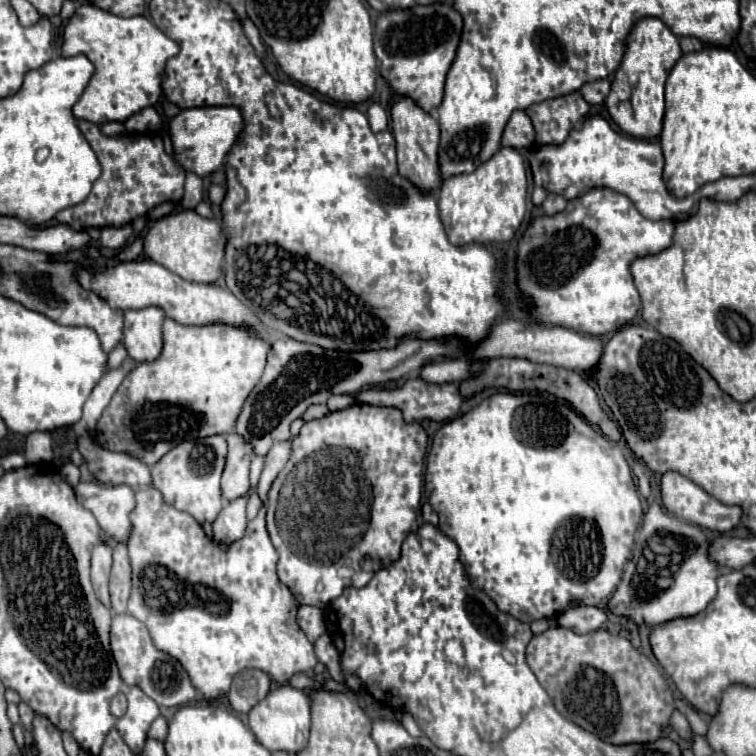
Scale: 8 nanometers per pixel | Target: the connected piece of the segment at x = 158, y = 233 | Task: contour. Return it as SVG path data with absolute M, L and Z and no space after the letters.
M182 210L160 218L144 238L144 252L170 272L190 282L212 284L224 276L222 260L228 238L222 236L222 222L216 218L204 218L196 210Z

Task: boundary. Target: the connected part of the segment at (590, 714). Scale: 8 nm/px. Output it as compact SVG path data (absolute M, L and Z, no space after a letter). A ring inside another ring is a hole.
M562 626L550 628L538 636L532 636L526 648L526 662L564 718L616 746L630 742L656 742L662 736L664 726L668 726L670 714L676 710L674 694L660 670L626 638L606 630L594 630L580 636Z

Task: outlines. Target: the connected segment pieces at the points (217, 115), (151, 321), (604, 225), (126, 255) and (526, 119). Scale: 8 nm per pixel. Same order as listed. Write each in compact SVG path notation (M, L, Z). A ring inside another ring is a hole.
M210 106L210 108L188 108L170 120L170 138L174 144L174 158L184 170L192 170L198 176L206 176L218 170L240 132L244 130L244 118L236 106Z
M158 306L126 310L124 344L136 362L154 362L162 352L162 322L166 314Z
M610 188L590 190L588 194L570 200L564 212L536 218L518 242L518 282L520 290L534 300L534 318L592 336L616 332L640 310L640 294L634 286L630 264L640 256L652 256L670 248L674 228L674 220L644 218L624 194Z
M137 236L134 240L124 247L117 255L117 259L120 261L131 261L137 258L143 251L143 238Z
M516 110L504 130L502 136L502 146L512 146L512 148L530 148L534 144L534 126L530 122L530 116L524 110Z

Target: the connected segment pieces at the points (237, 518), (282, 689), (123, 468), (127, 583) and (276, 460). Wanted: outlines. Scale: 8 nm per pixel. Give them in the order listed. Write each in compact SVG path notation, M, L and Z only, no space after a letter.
M246 498L232 500L214 520L214 540L218 542L236 542L244 536L246 530Z
M290 684L278 686L270 690L270 694L254 706L248 714L248 726L252 734L258 738L262 746L266 746L270 752L284 750L290 754L296 754L304 750L308 742L308 730L310 730L310 700L302 690L292 688Z
M84 438L80 442L80 452L92 476L102 484L128 484L132 488L152 484L150 466L146 466L140 458L134 458L132 454L102 450L102 446L92 442L90 438Z
M118 542L114 546L114 564L112 564L112 574L110 574L110 602L116 614L126 612L126 602L130 598L130 588L132 588L130 574L132 572L130 572L126 544Z
M286 440L286 442L278 442L278 444L274 444L272 448L270 448L270 452L266 454L266 468L264 468L264 472L262 472L262 476L260 476L260 482L258 482L258 494L260 494L260 498L266 502L266 494L268 494L268 490L270 490L270 484L272 484L272 480L278 476L278 472L282 470L282 466L288 462L288 458L290 458L290 442Z

